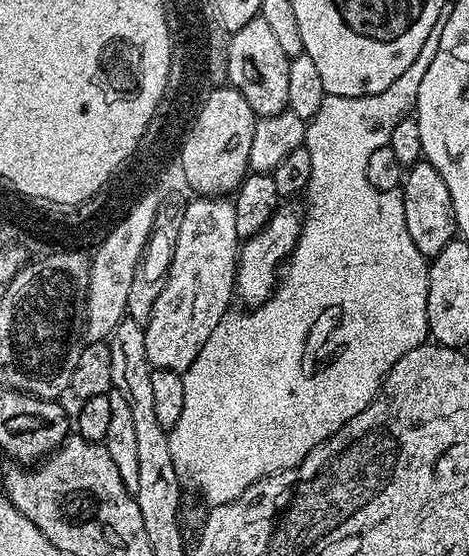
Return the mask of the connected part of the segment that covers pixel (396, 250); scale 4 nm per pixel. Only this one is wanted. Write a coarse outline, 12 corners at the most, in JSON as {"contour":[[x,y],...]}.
{"contour":[[390,87],[326,96],[275,292],[229,311],[168,432],[208,506],[300,465],[428,340],[428,258],[365,167]]}

